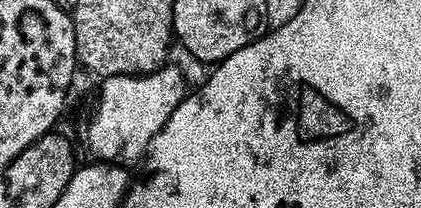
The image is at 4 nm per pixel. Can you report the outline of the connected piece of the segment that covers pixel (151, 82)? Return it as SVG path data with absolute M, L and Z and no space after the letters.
M168 63L162 69L138 77L117 75L102 78L99 102L87 125L87 145L96 162L130 166L130 161L144 160L151 140L165 127L169 115L183 102L183 73Z

